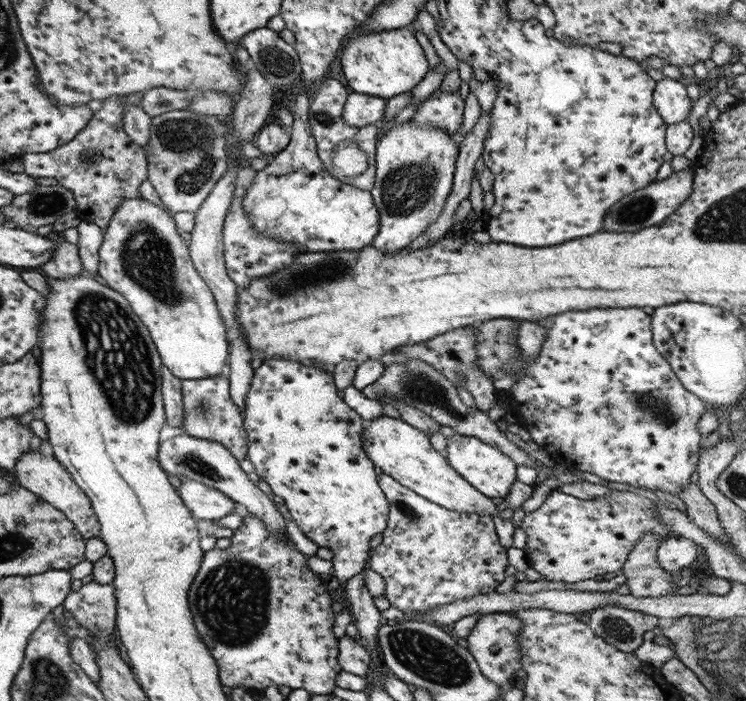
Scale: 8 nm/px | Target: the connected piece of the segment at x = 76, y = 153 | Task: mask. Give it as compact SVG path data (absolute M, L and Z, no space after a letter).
M135 92L116 98L107 98L96 112L92 112L88 123L76 132L76 135L65 144L49 152L25 153L19 159L23 164L23 172L35 178L54 178L56 184L63 186L73 194L75 201L74 213L80 221L92 222L100 229L104 229L116 211L117 205L123 199L142 199L139 195L139 185L147 180L147 161L144 149L135 144L122 127L122 106L125 103L137 105L142 92Z

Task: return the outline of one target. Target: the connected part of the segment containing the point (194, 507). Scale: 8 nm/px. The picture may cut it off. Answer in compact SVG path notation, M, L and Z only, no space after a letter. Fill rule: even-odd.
M184 479L175 489L195 519L217 520L238 509L228 496L199 482Z

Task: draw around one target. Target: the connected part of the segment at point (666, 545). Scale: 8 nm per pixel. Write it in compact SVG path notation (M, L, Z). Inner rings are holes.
M671 535L659 544L656 559L659 566L668 572L674 580L680 578L679 570L692 566L700 557L699 548L685 538Z

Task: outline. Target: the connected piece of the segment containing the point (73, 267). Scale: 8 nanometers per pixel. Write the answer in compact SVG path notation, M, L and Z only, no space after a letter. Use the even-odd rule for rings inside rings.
M67 241L57 242L50 259L39 267L39 271L54 279L66 279L83 274L77 246Z

